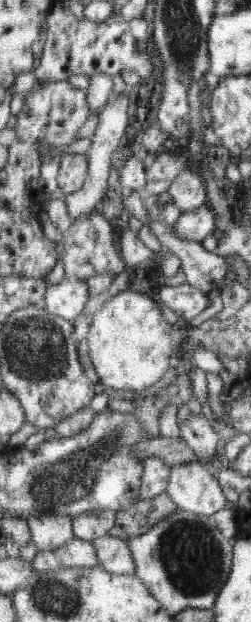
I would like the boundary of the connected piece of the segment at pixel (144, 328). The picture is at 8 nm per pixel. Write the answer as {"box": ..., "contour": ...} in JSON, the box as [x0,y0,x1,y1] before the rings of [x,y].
{"box":[87,292,172,391],"contour":[[[122,292],[108,300],[94,314],[87,337],[88,351],[100,381],[106,387],[135,391],[158,382],[170,366],[172,327],[164,320],[160,306],[144,294]]]}

